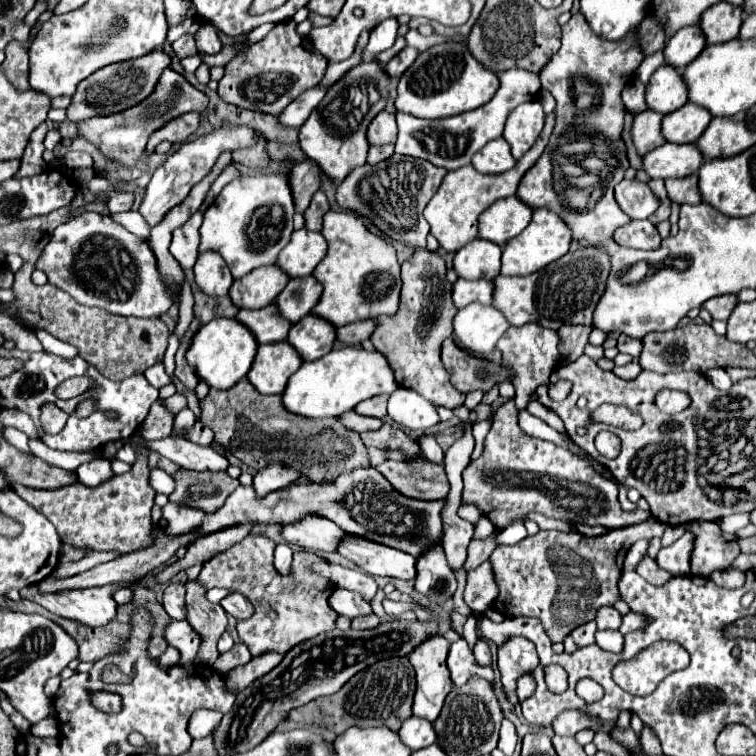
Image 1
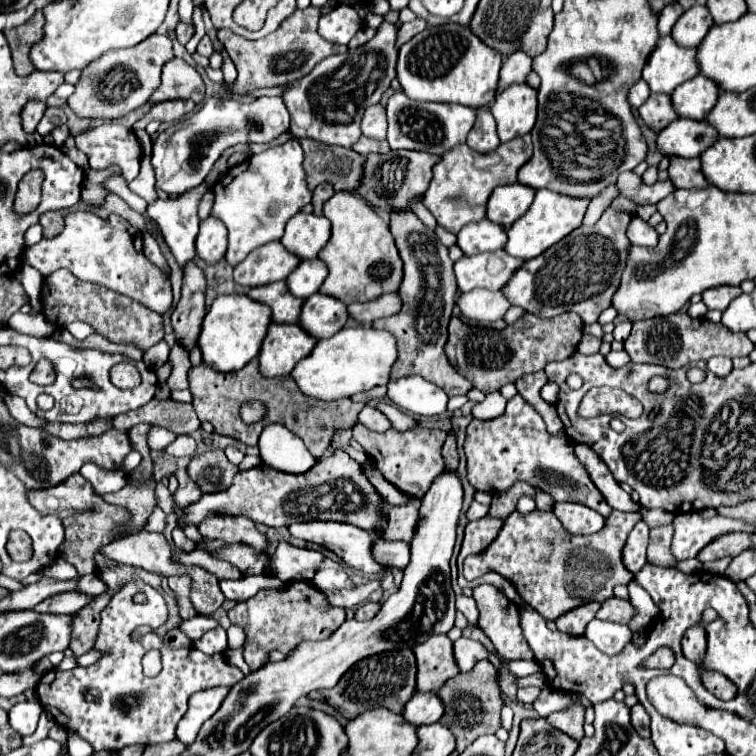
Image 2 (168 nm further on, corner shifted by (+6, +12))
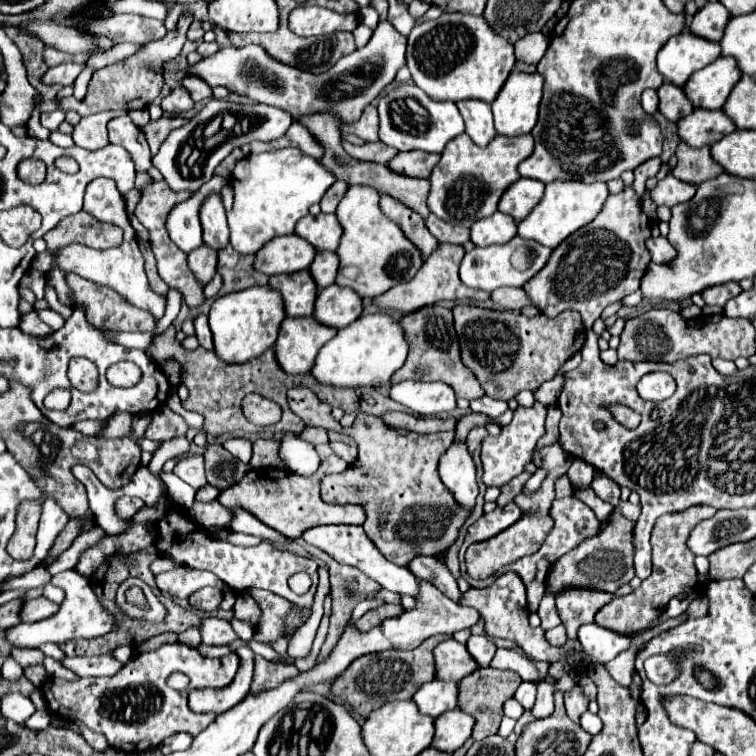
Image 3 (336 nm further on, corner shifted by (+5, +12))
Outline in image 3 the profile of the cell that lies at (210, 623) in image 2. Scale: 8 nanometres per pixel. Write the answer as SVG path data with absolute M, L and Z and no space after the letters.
M202 618L200 636L202 636L202 642L208 646L224 646L238 638L234 634L230 622L222 620L222 618Z

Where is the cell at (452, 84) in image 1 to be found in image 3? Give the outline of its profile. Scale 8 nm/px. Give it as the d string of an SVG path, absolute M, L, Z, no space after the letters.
M458 12L442 14L438 20L414 26L408 34L406 66L410 68L412 80L438 102L482 100L492 104L510 76L514 62L514 48L500 36L494 36L482 16L478 18Z

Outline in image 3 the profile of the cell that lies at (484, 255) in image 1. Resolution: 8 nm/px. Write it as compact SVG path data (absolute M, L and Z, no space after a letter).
M494 212L490 218L482 218L472 224L470 240L474 246L492 246L492 244L506 244L516 236L516 222L502 214Z

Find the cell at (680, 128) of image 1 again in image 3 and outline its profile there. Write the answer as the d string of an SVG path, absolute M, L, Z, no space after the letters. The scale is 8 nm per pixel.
M720 56L712 64L690 76L690 80L682 88L694 108L720 110L740 76L742 74L738 72L734 60Z

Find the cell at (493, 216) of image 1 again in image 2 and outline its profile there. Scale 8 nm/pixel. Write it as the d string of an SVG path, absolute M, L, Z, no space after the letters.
M519 182L495 188L487 202L487 218L509 228L517 218L521 218L535 198L535 190Z

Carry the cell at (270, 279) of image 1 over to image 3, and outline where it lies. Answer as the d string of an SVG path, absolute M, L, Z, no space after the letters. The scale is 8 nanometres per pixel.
M280 236L270 240L256 256L252 268L266 276L276 274L292 274L298 270L306 270L316 256L316 250L306 244L300 236Z

